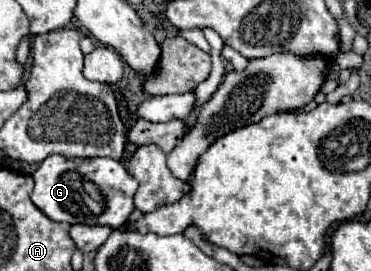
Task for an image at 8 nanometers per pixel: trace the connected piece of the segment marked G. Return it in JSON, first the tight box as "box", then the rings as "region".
{"box":[30,154,138,228],"region":[[[54,154],[38,166],[32,178],[36,182],[30,194],[34,206],[54,222],[120,228],[122,224],[126,224],[134,210],[134,194],[138,190],[138,180],[130,176],[118,160],[112,158],[80,160]]]}

